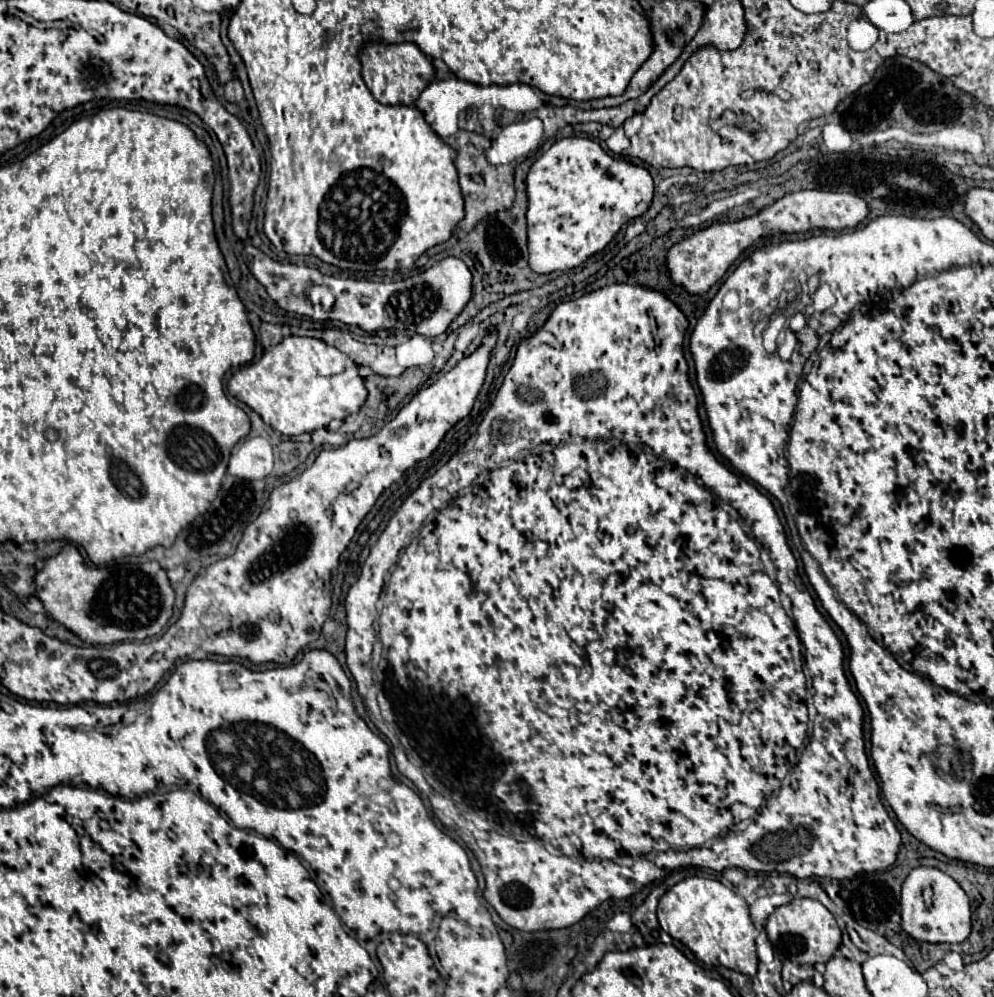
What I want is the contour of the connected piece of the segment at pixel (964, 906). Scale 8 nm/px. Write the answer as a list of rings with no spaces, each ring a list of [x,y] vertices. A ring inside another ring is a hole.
[[[914,868],[908,878],[902,884],[902,898],[900,898],[900,908],[902,908],[902,928],[916,940],[922,942],[952,942],[960,944],[970,936],[972,930],[972,910],[970,910],[970,900],[962,886],[950,878],[948,874],[940,872],[938,868]],[[924,888],[932,888],[932,902],[924,902]]]

